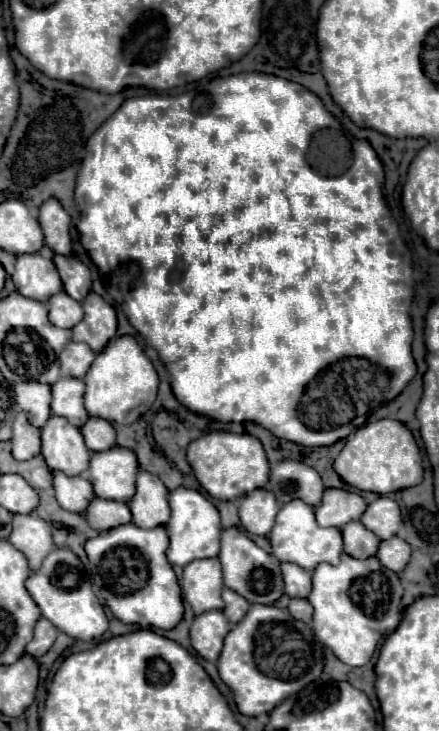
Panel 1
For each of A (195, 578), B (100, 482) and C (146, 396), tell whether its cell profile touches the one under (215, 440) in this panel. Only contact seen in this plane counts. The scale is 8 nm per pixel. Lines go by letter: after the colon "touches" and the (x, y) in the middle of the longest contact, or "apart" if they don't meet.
A: apart
B: apart
C: apart

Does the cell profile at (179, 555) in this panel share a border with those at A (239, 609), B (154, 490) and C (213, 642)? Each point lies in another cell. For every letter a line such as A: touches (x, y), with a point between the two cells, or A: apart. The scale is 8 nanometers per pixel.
A: apart
B: touches (169, 507)
C: apart

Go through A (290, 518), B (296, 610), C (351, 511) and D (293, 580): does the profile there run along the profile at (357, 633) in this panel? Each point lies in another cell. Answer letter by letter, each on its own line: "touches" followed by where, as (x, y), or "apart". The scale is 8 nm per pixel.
A: touches (327, 562)
B: touches (312, 611)
C: apart
D: touches (311, 584)

